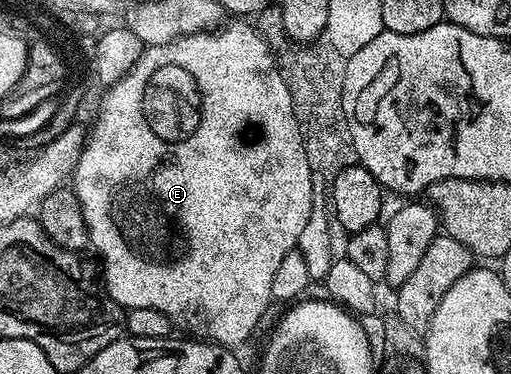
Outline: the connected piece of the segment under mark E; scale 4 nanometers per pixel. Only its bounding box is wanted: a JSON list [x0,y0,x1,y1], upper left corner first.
[73,18,317,346]

